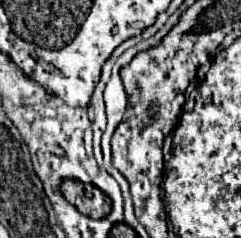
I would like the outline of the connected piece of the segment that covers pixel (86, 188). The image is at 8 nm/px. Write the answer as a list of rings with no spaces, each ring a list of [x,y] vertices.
[[[65,180],[61,192],[67,202],[71,202],[81,214],[101,220],[111,212],[111,200],[93,184],[83,184],[77,180]]]

